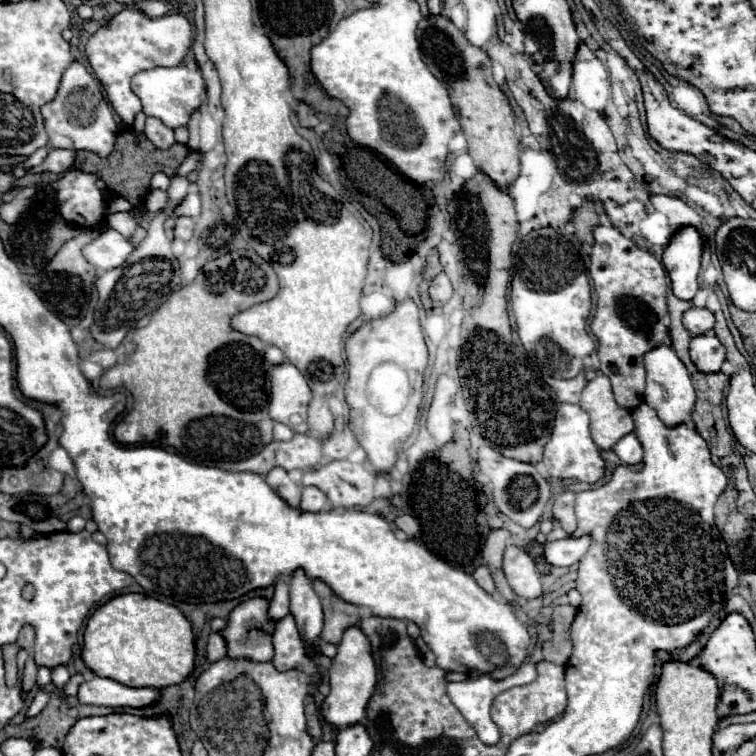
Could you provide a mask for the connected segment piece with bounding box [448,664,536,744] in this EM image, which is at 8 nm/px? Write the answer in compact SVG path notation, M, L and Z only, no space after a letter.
M522 664L510 678L506 678L506 680L490 680L490 676L480 676L478 680L466 680L466 682L450 682L448 684L448 696L450 696L450 700L452 700L452 704L460 710L460 714L468 720L468 724L478 732L478 736L480 736L480 740L484 742L484 744L496 744L498 740L500 740L500 732L498 732L498 726L492 722L492 718L490 718L490 704L492 704L492 700L500 694L500 692L504 692L504 690L508 690L508 688L514 688L514 686L520 686L520 684L528 684L528 682L532 682L536 678L536 668L534 668L534 664Z

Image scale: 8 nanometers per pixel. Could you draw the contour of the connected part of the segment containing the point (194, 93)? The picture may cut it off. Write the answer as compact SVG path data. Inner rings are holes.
M182 64L176 68L154 68L150 72L140 72L138 76L134 76L134 92L142 100L144 114L160 118L168 128L176 130L186 128L190 116L204 104L206 84L198 70Z

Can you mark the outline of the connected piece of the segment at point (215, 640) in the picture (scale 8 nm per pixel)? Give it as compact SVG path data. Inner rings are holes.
M212 632L210 640L208 640L208 648L206 648L206 658L208 658L208 662L216 662L224 656L226 656L226 642L222 640L222 636L218 632Z

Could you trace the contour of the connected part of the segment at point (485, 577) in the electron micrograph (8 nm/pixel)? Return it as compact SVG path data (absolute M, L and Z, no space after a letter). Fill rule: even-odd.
M478 566L478 568L474 570L474 580L476 580L486 592L490 592L490 594L496 592L494 582L492 582L492 576L490 576L490 570L488 570L486 566Z

